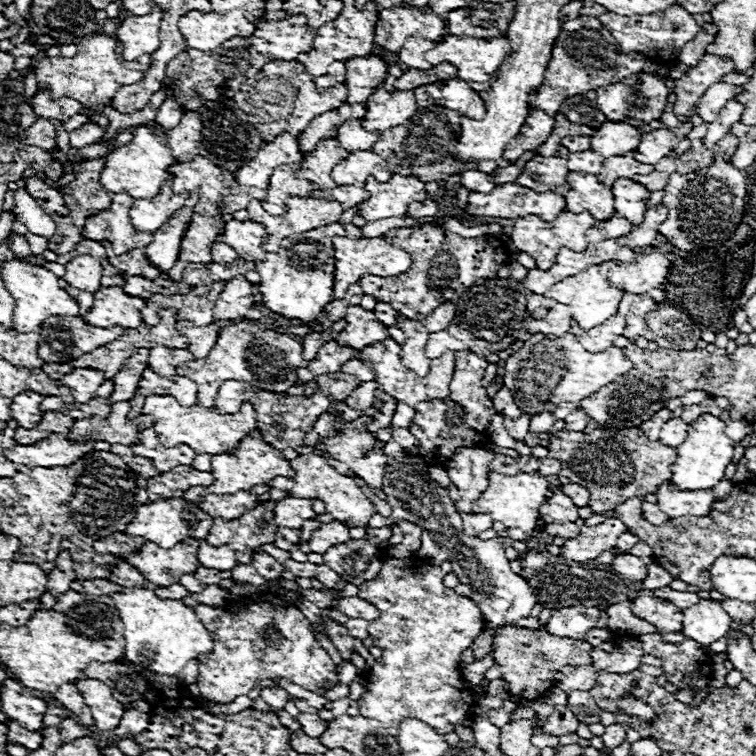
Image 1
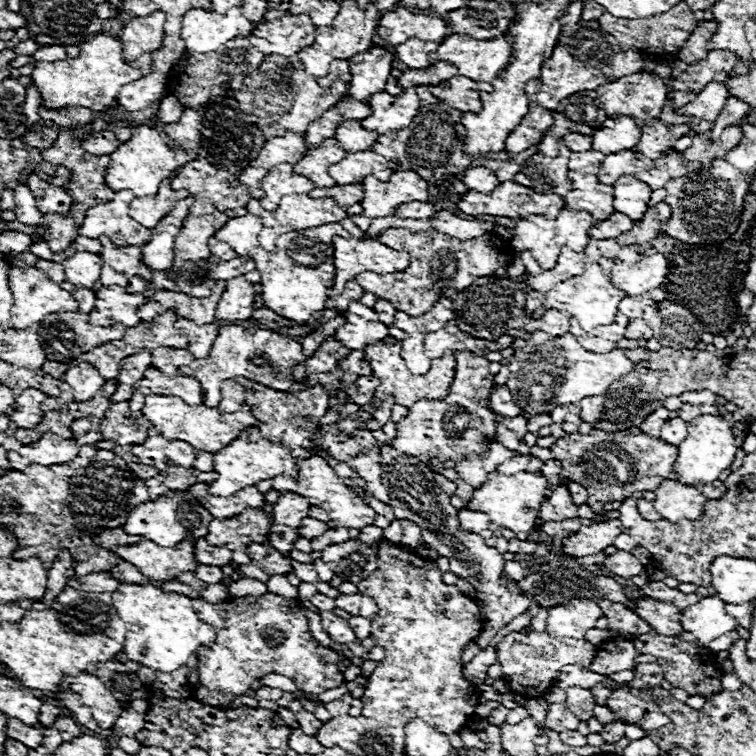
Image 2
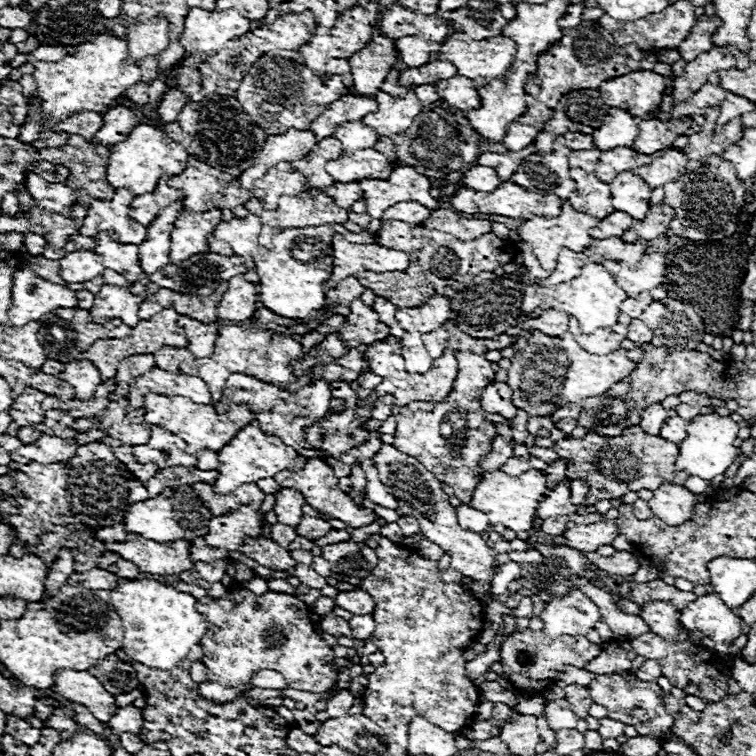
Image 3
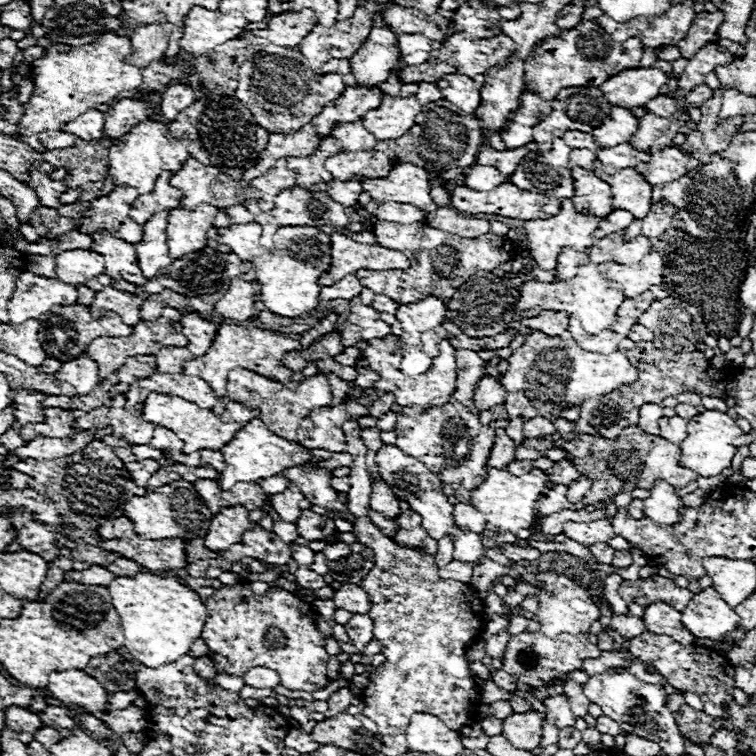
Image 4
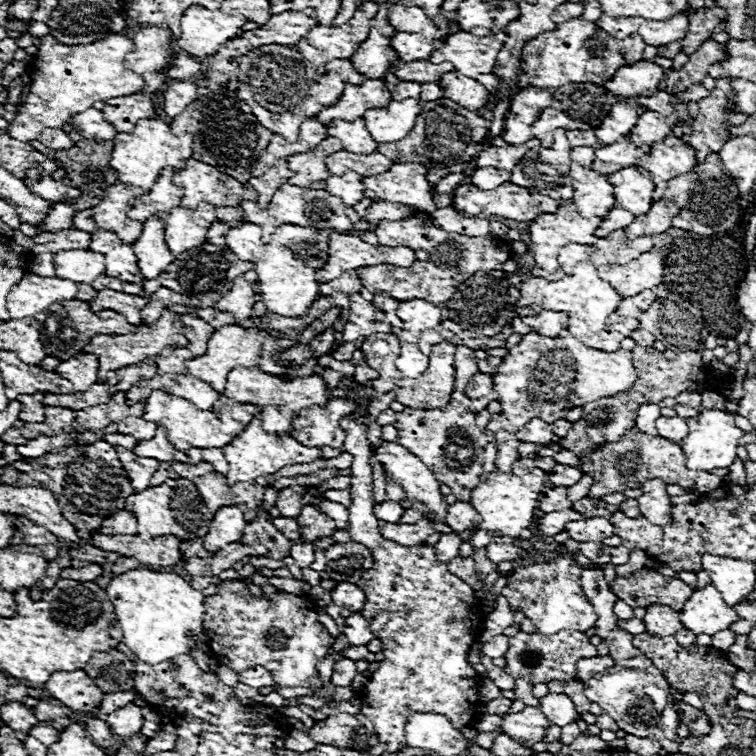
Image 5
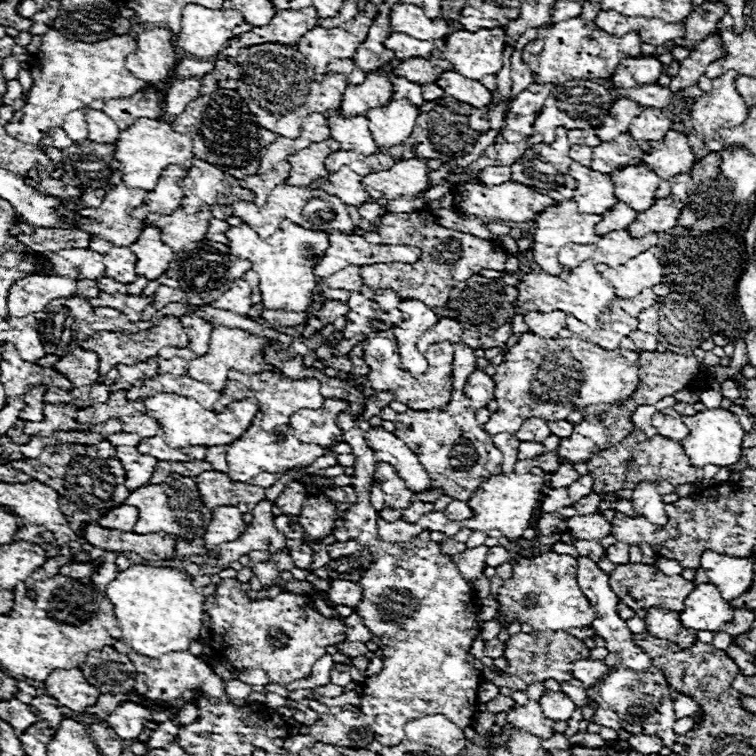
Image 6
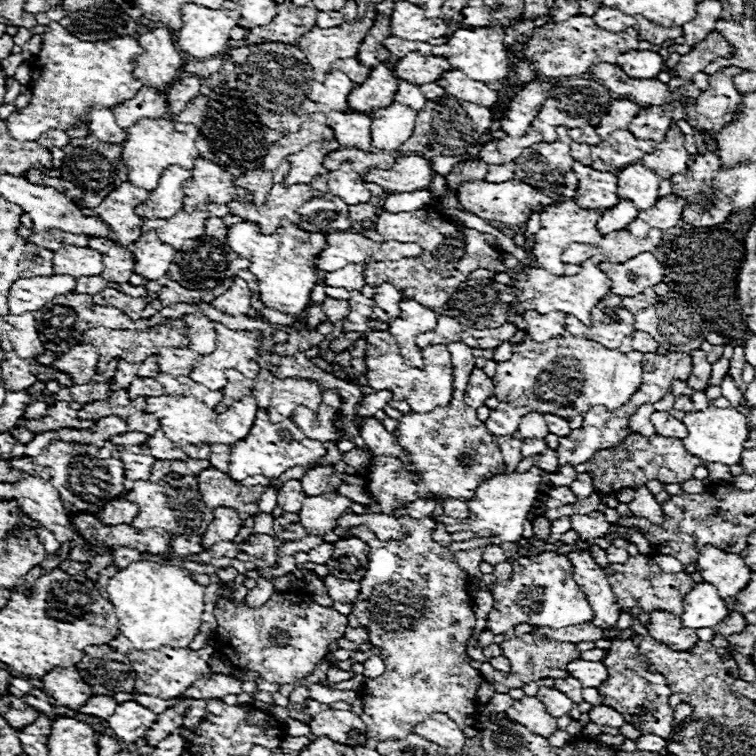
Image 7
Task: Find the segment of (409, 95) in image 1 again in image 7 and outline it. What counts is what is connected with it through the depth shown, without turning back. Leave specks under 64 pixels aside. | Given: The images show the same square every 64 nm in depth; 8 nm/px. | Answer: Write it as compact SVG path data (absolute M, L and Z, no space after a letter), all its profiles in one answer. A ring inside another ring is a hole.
M392 102L386 108L378 108L370 112L372 118L372 144L378 150L396 150L404 144L412 132L416 122L416 112L400 102Z

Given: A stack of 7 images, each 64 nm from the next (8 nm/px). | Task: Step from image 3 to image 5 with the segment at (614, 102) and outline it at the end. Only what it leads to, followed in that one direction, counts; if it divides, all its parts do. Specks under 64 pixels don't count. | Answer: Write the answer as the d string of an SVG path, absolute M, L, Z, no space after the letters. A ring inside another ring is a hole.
M636 62L632 66L622 66L612 80L604 84L606 92L612 96L622 98L636 98L636 96L652 96L660 82L664 80L666 72L652 62Z

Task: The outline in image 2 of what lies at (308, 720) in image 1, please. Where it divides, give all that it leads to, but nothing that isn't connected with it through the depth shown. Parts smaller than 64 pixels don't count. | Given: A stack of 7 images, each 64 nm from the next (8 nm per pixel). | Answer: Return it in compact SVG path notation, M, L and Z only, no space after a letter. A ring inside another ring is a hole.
M306 710L296 712L296 720L298 720L300 728L302 728L306 734L312 734L312 736L316 736L318 730L322 728L322 722L320 722L312 712L306 712Z

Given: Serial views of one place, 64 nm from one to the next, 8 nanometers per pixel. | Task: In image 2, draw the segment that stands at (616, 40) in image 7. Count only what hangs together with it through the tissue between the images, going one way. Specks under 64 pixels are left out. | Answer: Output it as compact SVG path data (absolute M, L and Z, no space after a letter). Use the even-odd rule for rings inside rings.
M580 20L574 26L564 26L560 32L560 40L552 52L552 56L542 66L542 76L536 80L530 80L525 86L525 92L530 100L536 104L542 104L546 110L556 110L558 104L582 90L596 90L602 84L608 84L616 78L622 78L626 74L642 72L644 56L638 50L622 52L620 44L608 34L604 38L604 32L596 20Z

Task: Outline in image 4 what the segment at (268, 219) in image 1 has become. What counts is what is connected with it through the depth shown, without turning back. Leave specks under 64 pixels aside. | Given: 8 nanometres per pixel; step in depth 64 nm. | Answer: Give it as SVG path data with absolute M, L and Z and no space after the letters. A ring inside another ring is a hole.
M304 188L284 190L274 198L276 206L270 212L262 212L256 220L262 226L340 226L350 220L344 208L336 204L326 192L310 192Z

